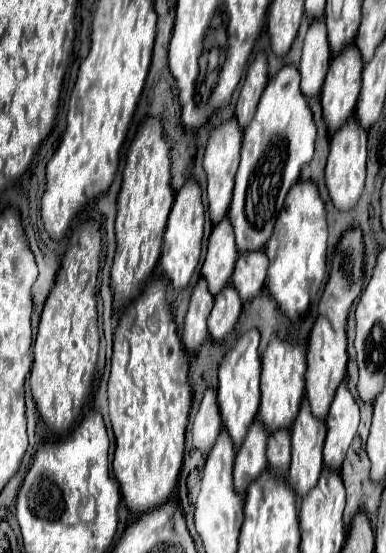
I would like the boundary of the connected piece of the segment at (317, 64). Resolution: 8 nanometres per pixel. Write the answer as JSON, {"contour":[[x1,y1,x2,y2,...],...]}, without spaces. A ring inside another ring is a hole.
{"contour":[[317,18,309,24,309,30,305,34,303,42,303,54,301,54,301,92,305,96,317,96,319,88,323,86,323,76,327,74,327,64,331,60,331,50,327,42,325,22,323,18]]}

